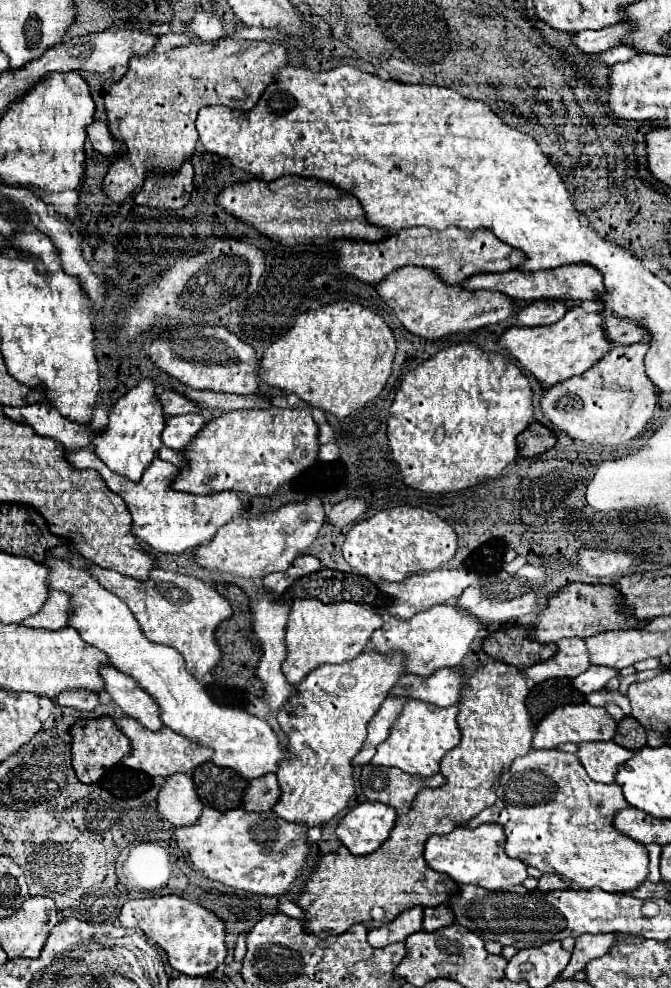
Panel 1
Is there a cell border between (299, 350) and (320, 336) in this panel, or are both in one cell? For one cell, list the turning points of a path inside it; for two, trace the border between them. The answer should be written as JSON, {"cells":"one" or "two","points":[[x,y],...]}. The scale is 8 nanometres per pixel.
{"cells":"one","points":[[298,348],[317,343]]}

